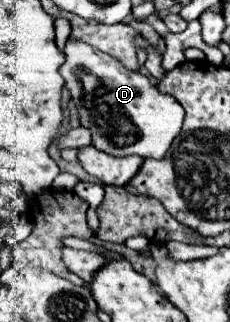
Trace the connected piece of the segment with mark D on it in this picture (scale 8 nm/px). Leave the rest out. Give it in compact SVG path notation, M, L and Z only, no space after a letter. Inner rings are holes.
M70 38L64 54L66 62L60 68L60 74L76 102L80 124L92 132L92 146L110 156L136 154L142 158L164 158L174 136L182 128L184 108L172 96L162 94L148 76L128 70L120 60L86 42ZM80 72L88 72L98 78L98 88L94 92L88 94L84 90L82 80L78 78Z

